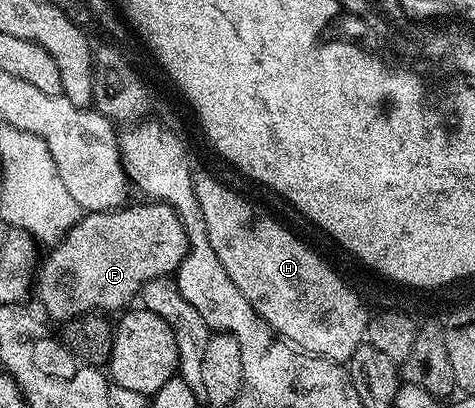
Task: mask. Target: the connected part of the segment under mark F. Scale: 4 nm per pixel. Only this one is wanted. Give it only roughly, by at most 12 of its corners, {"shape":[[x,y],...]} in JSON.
{"shape":[[168,205],[85,212],[43,254],[54,320],[127,310],[188,254]]}

